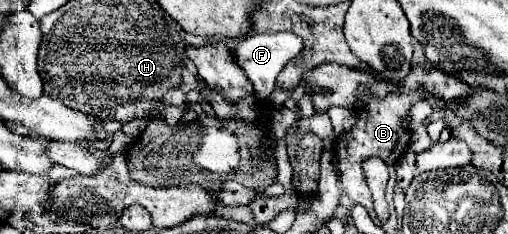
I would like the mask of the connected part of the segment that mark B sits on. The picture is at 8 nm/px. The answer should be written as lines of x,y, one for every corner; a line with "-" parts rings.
414,65
408,73
408,77
404,77
404,81
392,81
396,85
400,85
400,93
390,93
388,97
376,97
376,101
368,101
368,105
362,105
360,109
356,109
356,125
346,131
344,135
340,135
336,139
336,165
340,171
340,189
354,201
360,203
364,207
372,207
372,195
364,177
364,169
362,163
368,157
380,157
384,159
384,163
388,165
390,173
390,185
388,185
388,195
392,195
394,183
396,183
396,173
394,167
398,163
398,159
404,155
404,151
408,149
410,143
410,131
404,127
404,121
408,119
408,110
416,101
420,101
424,97
424,93
420,93
420,89
428,89
428,93
436,93
436,97
444,100
454,99
454,97
464,97
464,95
472,95
474,89
468,87
466,83
458,81
452,75
446,75
444,71
440,71
438,67
422,67
422,65

